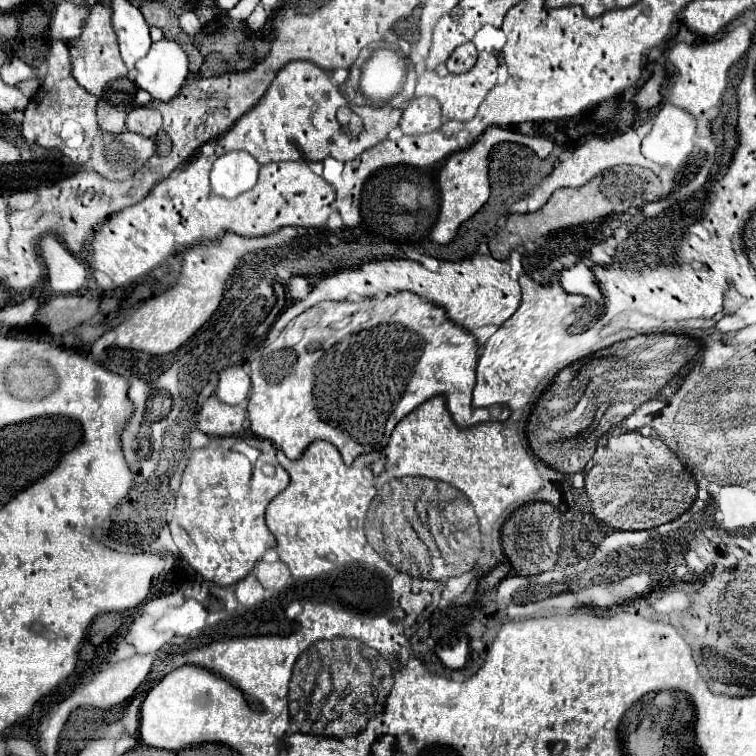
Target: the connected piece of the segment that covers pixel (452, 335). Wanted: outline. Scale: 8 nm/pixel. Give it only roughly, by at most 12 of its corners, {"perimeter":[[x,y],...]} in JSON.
{"perimeter":[[409,291],[323,301],[251,361],[247,419],[351,465],[473,409],[475,337]]}

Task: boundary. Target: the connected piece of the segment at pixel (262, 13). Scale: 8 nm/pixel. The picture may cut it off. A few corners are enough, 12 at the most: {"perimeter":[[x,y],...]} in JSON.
{"perimeter":[[263,3],[253,9],[245,25],[251,31],[259,31],[267,21]]}

